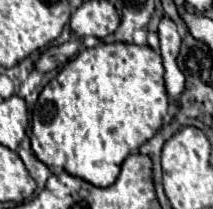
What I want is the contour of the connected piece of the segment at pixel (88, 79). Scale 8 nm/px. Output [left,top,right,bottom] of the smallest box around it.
[32,42,168,188]

